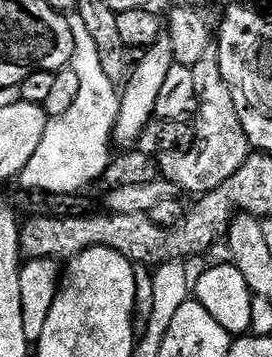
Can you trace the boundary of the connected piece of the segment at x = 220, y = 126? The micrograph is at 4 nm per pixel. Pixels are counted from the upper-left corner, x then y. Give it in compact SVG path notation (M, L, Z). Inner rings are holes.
M210 42L202 57L192 65L194 92L198 108L193 119L193 140L191 147L184 153L168 154L162 160L163 179L175 184L181 191L194 193L194 196L212 192L224 181L228 181L252 154L248 135L242 130L233 94L222 78L222 57L216 46Z

